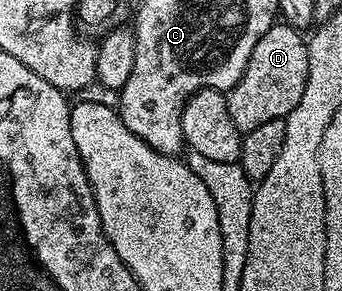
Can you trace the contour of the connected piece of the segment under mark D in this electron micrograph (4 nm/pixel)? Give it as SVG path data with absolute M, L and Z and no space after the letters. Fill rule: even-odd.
M287 22L274 23L267 32L252 46L252 54L248 58L248 66L244 66L244 74L236 86L225 93L228 114L238 131L245 134L256 130L263 122L272 122L272 118L285 118L292 110L296 110L296 102L300 102L304 94L304 86L308 86L308 50L307 37L298 28Z

